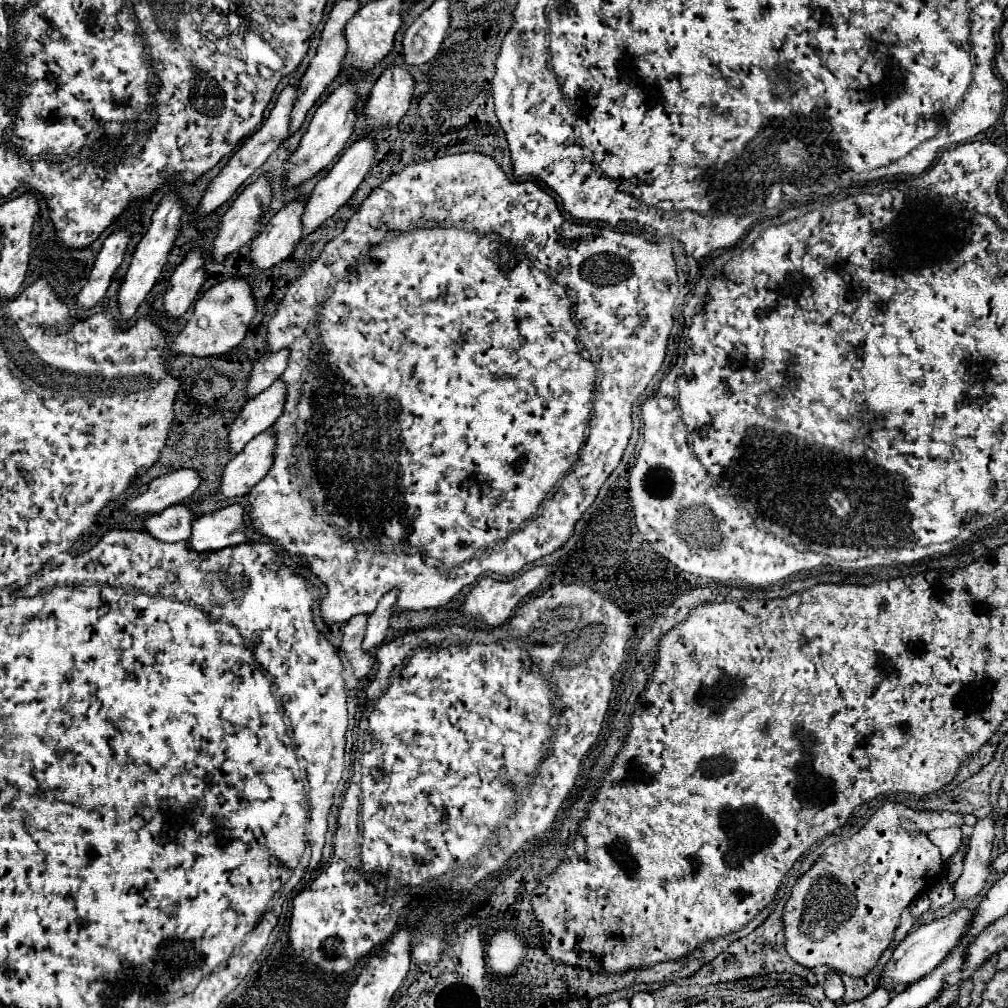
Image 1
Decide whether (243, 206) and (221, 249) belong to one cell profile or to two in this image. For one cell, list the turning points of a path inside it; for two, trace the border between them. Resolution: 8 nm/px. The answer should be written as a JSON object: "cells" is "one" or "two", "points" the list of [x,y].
{"cells":"one","points":[[230,228]]}

